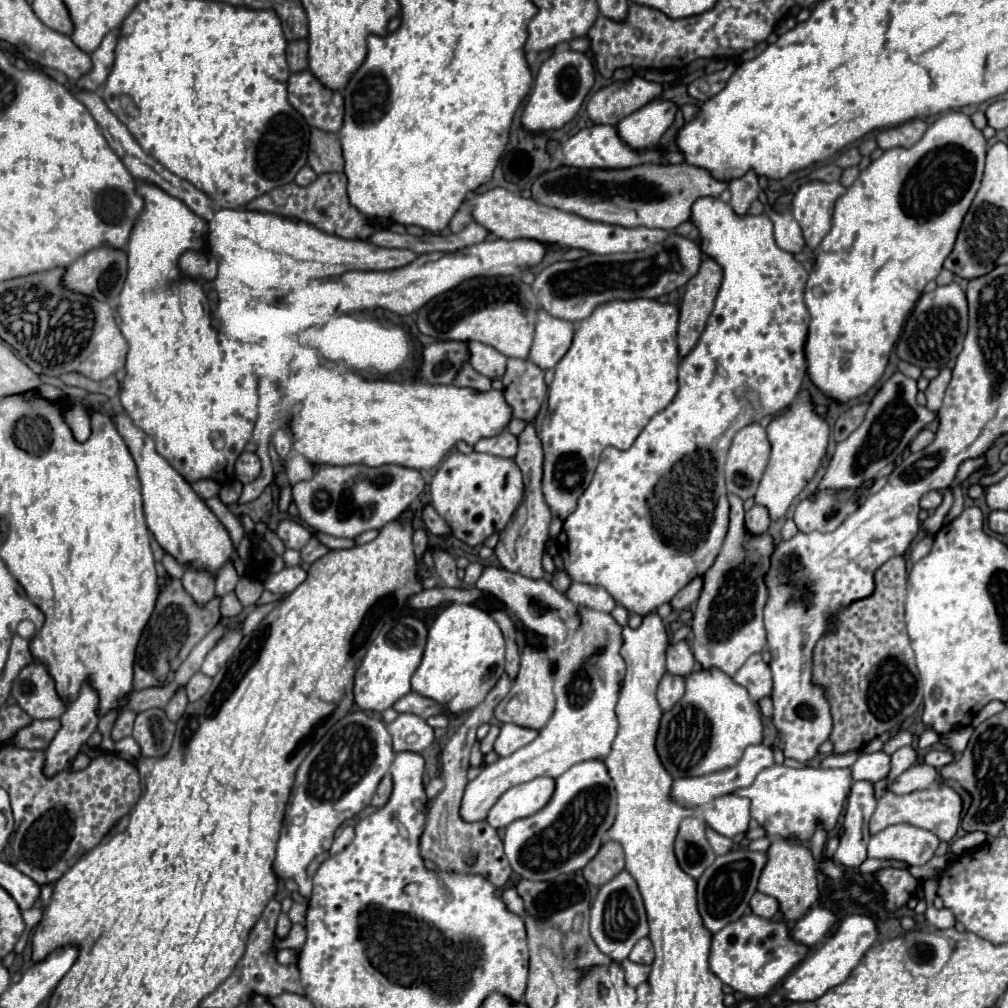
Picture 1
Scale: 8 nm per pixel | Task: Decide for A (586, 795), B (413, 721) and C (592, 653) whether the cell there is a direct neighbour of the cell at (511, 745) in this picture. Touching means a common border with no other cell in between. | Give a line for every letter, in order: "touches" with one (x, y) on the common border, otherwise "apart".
A: apart
B: apart
C: touches (520, 747)

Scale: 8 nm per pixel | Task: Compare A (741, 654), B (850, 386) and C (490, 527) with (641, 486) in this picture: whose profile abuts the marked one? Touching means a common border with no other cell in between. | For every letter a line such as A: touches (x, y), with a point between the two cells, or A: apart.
A: touches (725, 535)
B: touches (803, 347)
C: apart

